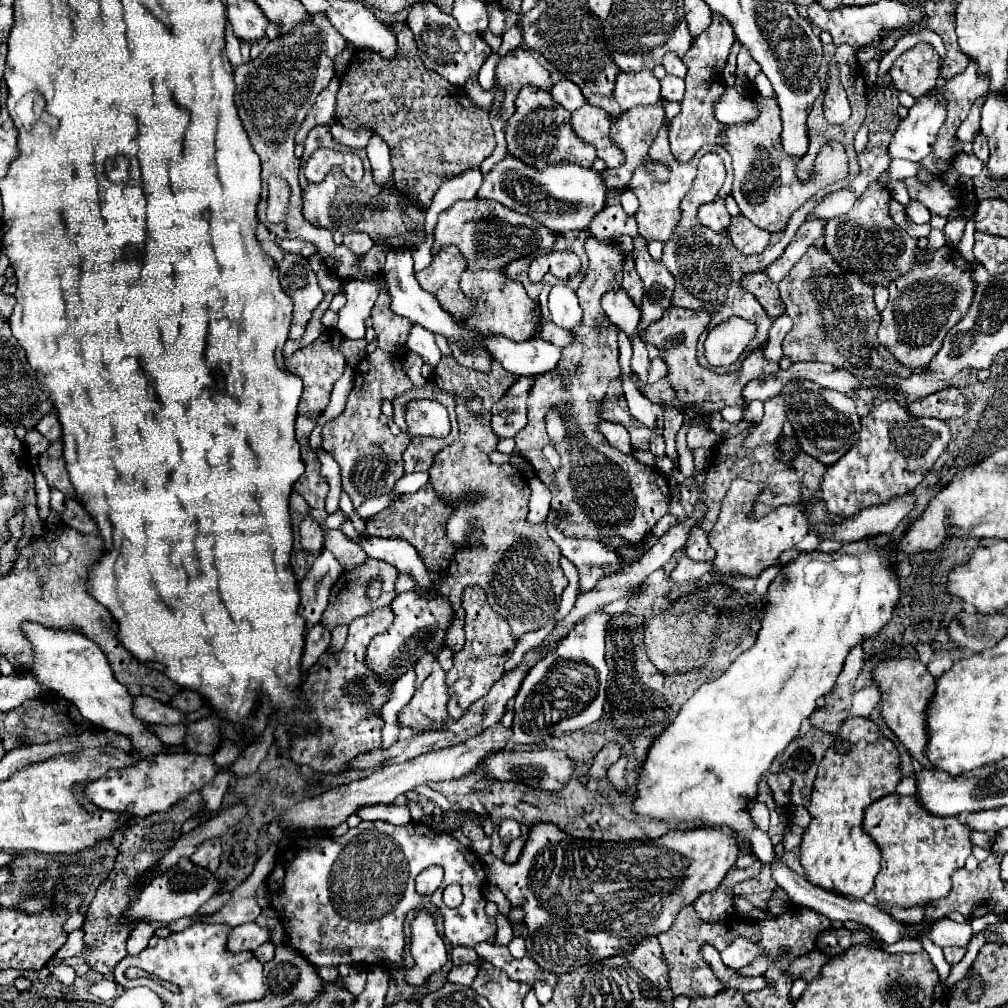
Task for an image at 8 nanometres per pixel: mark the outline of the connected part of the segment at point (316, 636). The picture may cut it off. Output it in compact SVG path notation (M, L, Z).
M321 623L313 625L309 631L307 631L307 637L305 637L305 653L303 653L303 661L301 661L301 669L303 673L307 673L307 669L315 663L315 659L321 657L321 653L329 647L329 641L331 641L331 631L327 631Z

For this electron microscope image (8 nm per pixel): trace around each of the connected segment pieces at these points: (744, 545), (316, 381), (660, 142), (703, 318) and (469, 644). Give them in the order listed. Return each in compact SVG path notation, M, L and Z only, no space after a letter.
M735 479L721 503L719 521L709 533L711 547L717 551L717 557L713 559L717 571L723 575L745 575L745 577L757 577L761 571L777 563L783 551L793 549L811 527L811 499L803 499L801 503L793 505L779 505L763 519L750 519L748 516L753 509L754 502L765 488L765 483L754 483L744 479Z
M325 329L321 333L321 337L317 337L311 345L295 351L291 357L285 359L285 365L291 373L299 375L303 379L303 395L299 401L299 411L297 411L297 441L309 449L309 433L313 427L315 417L321 415L321 411L327 407L329 403L329 395L333 385L337 383L337 379L343 375L345 369L345 359L343 353L339 351L339 341L341 341L341 333L335 329Z
M665 121L665 125L659 129L651 149L649 149L649 155L651 159L657 159L657 161L665 161L669 163L671 167L671 177L665 181L665 183L657 183L657 181L645 181L645 171L643 169L637 169L631 177L631 183L629 183L629 189L637 195L639 199L639 209L635 213L635 219L637 219L637 227L639 227L639 235L645 237L645 239L659 239L659 241L665 241L669 233L673 233L681 213L679 213L679 203L681 199L687 195L687 191L691 189L693 185L693 179L695 179L695 173L697 173L697 161L699 157L705 153L705 149L701 149L699 153L695 153L695 157L691 161L679 161L677 157L673 157L671 149L669 149L669 139L667 139L667 133L669 133L669 121Z
M671 307L655 325L649 325L647 331L643 333L643 341L655 345L657 349L673 349L675 347L675 363L667 363L667 379L671 381L671 387L675 389L675 407L679 411L685 411L691 407L695 415L709 415L715 411L721 411L725 405L735 405L745 409L747 401L743 397L743 387L753 381L753 379L763 379L763 377L773 377L779 371L779 363L767 361L763 355L763 347L751 349L751 353L743 359L743 365L737 373L713 373L709 369L703 369L697 363L697 339L703 333L703 329L709 325L711 315L705 309L683 309L683 307Z
M467 587L463 593L463 609L465 609L465 649L453 655L453 669L447 673L449 691L457 693L459 705L467 709L473 701L483 697L493 683L503 675L503 665L511 656L515 641L507 629L507 621L491 611L487 605L487 597L479 587Z

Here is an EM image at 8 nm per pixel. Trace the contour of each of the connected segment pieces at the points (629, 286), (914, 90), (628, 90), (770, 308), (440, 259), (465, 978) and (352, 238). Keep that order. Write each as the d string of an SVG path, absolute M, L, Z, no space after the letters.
M627 255L625 265L623 265L623 285L621 287L631 297L631 301L635 305L639 305L639 299L643 297L643 283L639 281L639 273L635 271L631 255Z
M919 43L893 61L889 75L897 91L907 91L911 97L919 99L935 91L939 81L939 65L941 57L933 45Z
M619 71L615 79L613 97L623 111L637 105L655 105L661 97L659 79L651 71L637 71L637 73Z
M759 271L759 273L749 273L743 277L743 285L747 291L751 291L757 301L761 303L761 307L767 311L769 317L779 317L785 313L785 307L783 307L783 301L779 297L779 289L777 289L777 283L773 283L765 271Z
M447 245L439 253L435 253L431 265L415 273L415 277L425 291L437 297L445 311L451 311L451 315L461 317L473 307L471 301L459 289L459 277L463 271L465 259L461 251L455 245Z
M475 959L471 963L453 967L447 975L447 983L463 983L463 985L471 985L475 975L477 975L477 967L481 965L481 959Z
M347 233L343 235L343 245L347 245L355 255L363 255L367 249L371 249L373 239L367 237L367 233Z

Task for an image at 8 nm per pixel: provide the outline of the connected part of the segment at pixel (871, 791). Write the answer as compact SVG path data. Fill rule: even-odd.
M847 717L839 729L839 739L849 741L851 749L847 755L839 755L829 747L819 763L811 801L807 805L811 823L799 845L799 861L809 883L849 899L863 899L873 889L881 861L875 841L861 829L863 811L873 801L895 791L901 779L899 753L879 727L865 717Z

